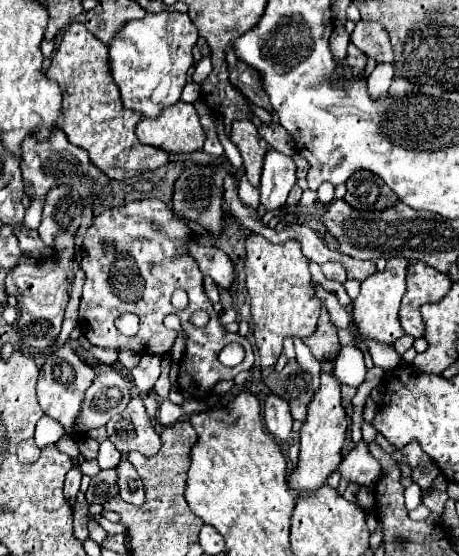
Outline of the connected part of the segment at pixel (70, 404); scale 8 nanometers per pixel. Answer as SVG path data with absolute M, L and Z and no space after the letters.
M62 345L60 349L54 349L50 355L46 355L44 365L40 367L38 377L38 403L42 411L52 417L54 421L62 423L68 435L76 433L76 419L80 415L80 407L84 403L84 395L88 387L92 385L96 373L90 365L86 365L72 349L72 345Z

